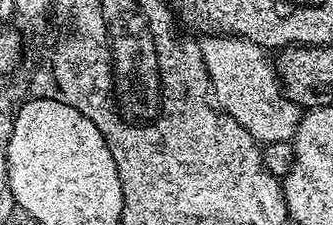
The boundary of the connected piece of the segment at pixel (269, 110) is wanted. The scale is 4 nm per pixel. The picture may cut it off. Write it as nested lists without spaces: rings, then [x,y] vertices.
[[[209,35],[201,41],[201,50],[209,72],[211,97],[217,108],[247,127],[247,131],[259,143],[292,142],[303,110],[281,88],[274,62],[262,45],[242,37]]]

